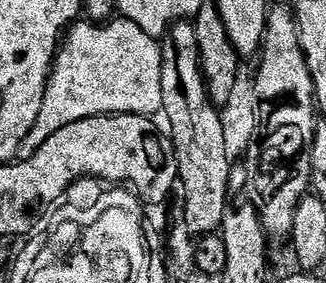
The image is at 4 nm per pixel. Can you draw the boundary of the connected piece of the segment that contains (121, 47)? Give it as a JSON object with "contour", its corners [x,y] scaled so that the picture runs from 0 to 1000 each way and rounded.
{"contour":[[[252,64],[215,88],[199,117],[196,138],[181,166],[178,194],[166,201],[166,233],[153,244],[153,286],[141,307],[135,332],[135,375],[123,375],[123,403],[110,417],[110,445],[98,445],[98,459],[86,459],[86,488],[74,488],[74,502],[61,502],[61,530],[52,544],[55,565],[83,565],[98,558],[98,544],[110,544],[110,530],[123,530],[123,516],[135,516],[135,502],[147,502],[147,488],[160,488],[160,473],[172,473],[172,459],[196,459],[196,445],[209,445],[221,431],[245,431],[273,410],[442,410],[472,417],[497,392],[497,173],[488,145],[475,131],[442,120],[442,106],[429,106],[429,92],[417,92],[417,78],[383,64],[340,64],[322,78],[279,78],[273,67]]]}

